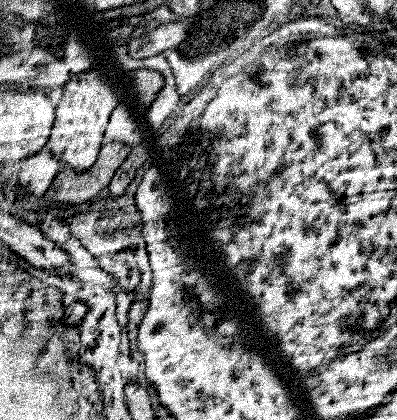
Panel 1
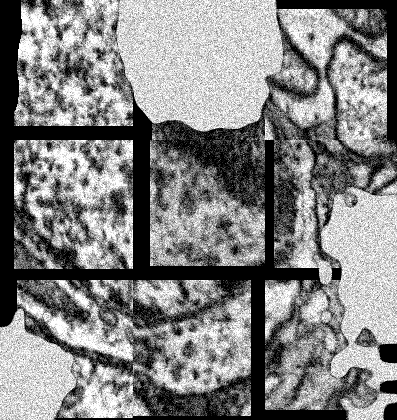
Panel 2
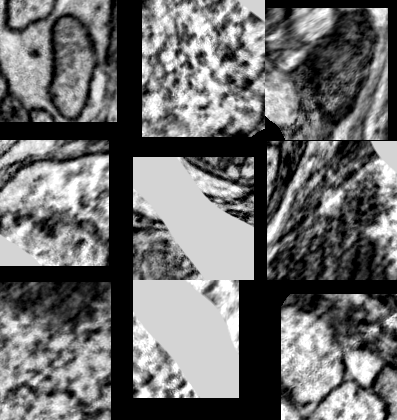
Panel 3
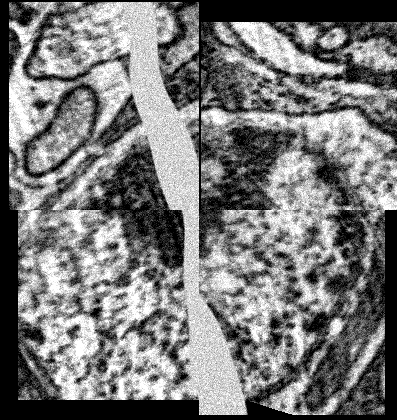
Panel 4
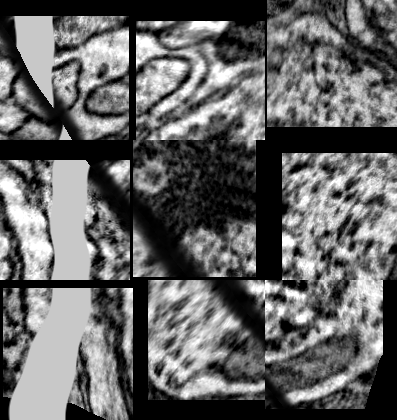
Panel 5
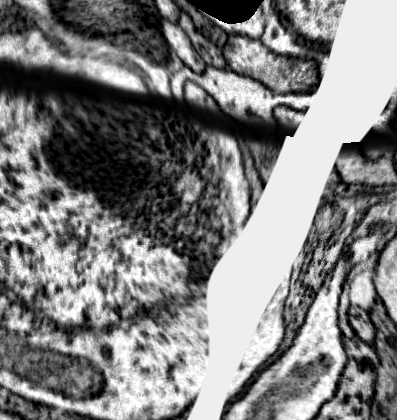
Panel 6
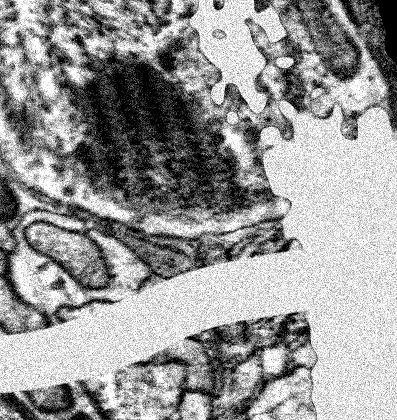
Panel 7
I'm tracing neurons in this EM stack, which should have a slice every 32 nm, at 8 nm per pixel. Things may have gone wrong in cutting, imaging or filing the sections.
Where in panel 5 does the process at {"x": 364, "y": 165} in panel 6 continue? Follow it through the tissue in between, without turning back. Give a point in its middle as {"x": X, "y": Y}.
{"x": 38, "y": 131}

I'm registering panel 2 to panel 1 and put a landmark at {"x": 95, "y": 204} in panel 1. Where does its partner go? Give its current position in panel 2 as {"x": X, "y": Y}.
{"x": 350, "y": 157}

